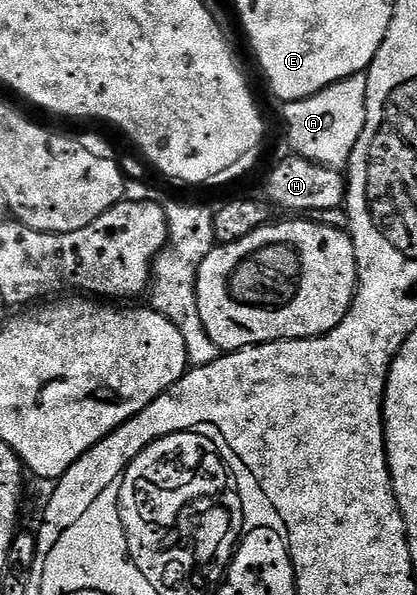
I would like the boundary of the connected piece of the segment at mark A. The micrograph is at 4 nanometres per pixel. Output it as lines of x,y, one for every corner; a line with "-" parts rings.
367,74
352,75
324,87
309,99
295,99
284,104
285,123
289,126
289,143
303,159
324,167
345,169
363,133
367,105

